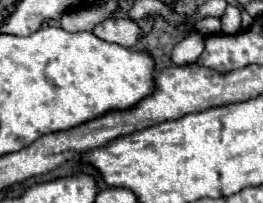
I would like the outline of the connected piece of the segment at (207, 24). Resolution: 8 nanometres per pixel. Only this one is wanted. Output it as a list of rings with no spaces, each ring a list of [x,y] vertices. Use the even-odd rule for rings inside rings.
[[[208,17],[200,20],[194,26],[195,30],[203,35],[221,33],[221,20],[220,18]]]

